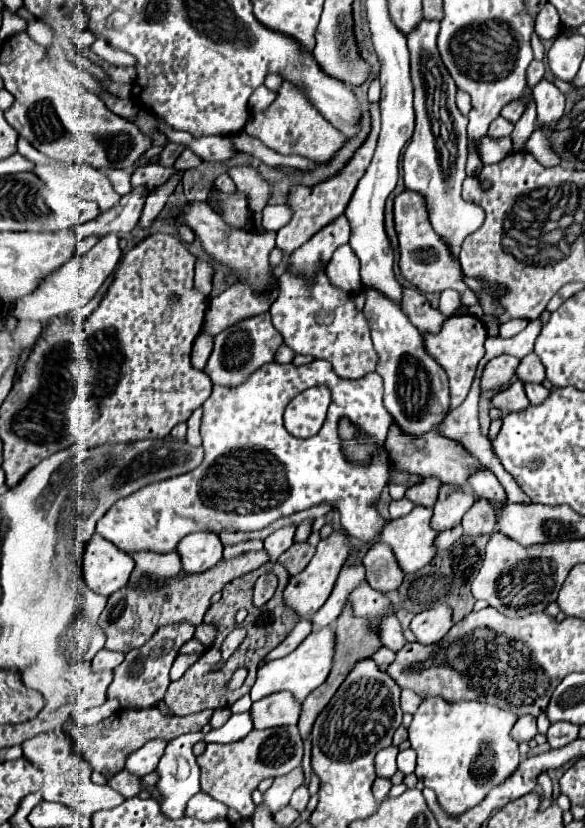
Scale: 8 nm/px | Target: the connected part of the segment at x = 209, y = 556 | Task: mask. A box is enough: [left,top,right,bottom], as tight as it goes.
[178,531,222,573]

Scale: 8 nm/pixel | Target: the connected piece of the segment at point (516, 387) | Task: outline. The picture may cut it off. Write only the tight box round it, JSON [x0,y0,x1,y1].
[492,379,530,415]

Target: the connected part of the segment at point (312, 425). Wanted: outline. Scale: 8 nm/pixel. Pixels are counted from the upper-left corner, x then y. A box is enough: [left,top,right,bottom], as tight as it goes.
[286,386,331,439]

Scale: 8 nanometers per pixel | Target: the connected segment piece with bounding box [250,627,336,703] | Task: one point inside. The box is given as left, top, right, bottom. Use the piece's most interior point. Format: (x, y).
(307, 667)

